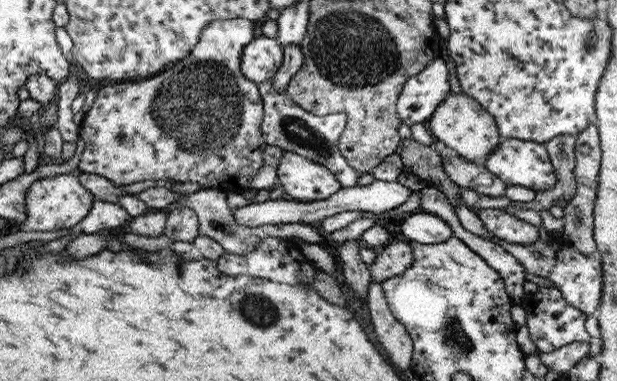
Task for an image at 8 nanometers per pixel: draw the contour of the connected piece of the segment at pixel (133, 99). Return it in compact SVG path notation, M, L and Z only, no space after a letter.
M243 17L235 19L223 19L209 21L209 24L201 30L199 42L193 47L188 57L183 58L177 63L165 68L158 74L149 76L138 81L120 81L119 83L105 86L99 89L93 105L86 112L83 124L80 124L78 134L84 140L85 146L78 169L81 173L89 173L102 176L111 180L115 185L123 187L145 180L165 180L173 179L183 183L200 183L205 185L205 189L218 188L225 192L244 193L250 188L250 180L258 174L263 165L263 153L267 151L269 142L261 134L261 123L263 123L264 104L259 92L257 82L245 78L241 72L241 55L245 46L255 38L255 22Z

